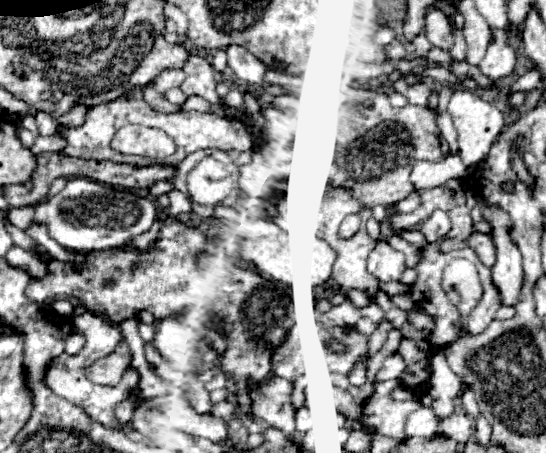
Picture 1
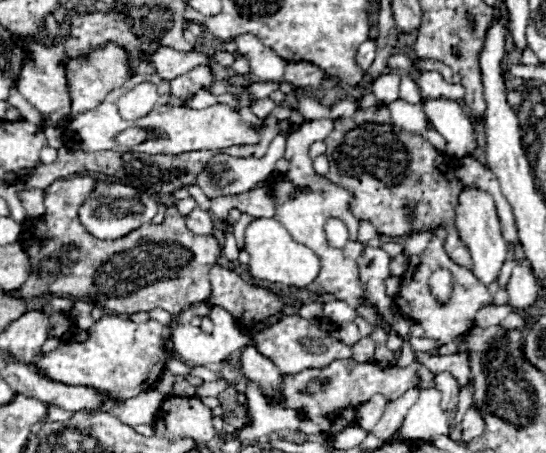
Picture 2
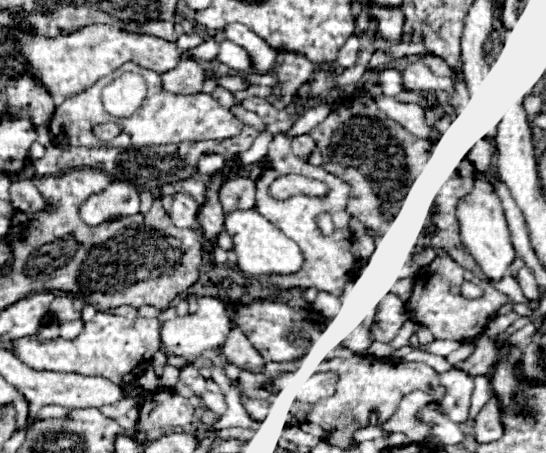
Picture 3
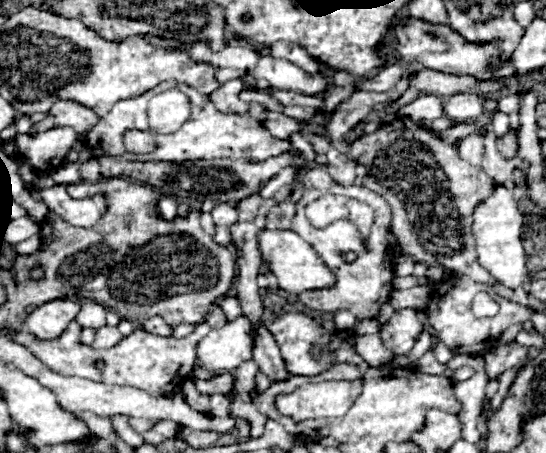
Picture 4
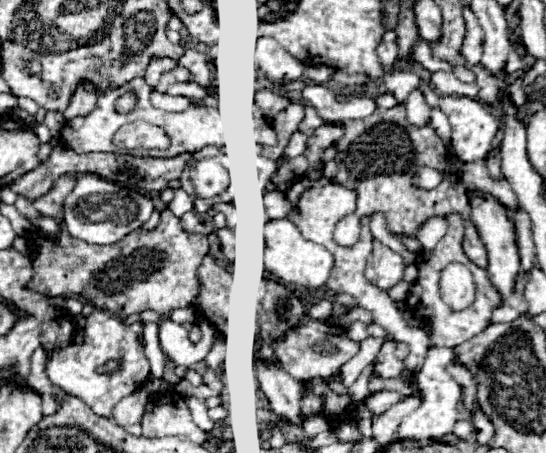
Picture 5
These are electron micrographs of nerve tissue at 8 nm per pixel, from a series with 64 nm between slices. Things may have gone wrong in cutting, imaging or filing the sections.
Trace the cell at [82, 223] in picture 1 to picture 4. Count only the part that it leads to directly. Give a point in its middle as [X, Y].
[167, 206]

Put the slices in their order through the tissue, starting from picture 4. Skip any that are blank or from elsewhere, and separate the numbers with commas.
4, 3, 2, 5, 1

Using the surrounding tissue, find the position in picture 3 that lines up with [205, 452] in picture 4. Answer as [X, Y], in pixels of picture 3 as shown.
[168, 432]

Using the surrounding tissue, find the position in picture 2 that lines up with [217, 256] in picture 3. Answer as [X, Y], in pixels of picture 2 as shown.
[229, 263]

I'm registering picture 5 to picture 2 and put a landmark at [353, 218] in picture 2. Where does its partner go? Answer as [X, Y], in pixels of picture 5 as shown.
[367, 217]

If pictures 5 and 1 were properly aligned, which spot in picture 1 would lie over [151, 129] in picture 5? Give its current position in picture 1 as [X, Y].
[149, 132]

